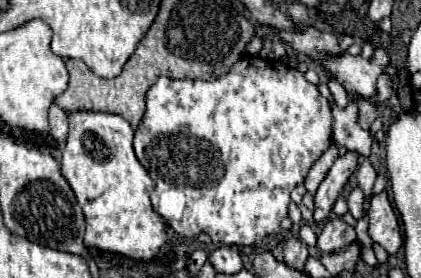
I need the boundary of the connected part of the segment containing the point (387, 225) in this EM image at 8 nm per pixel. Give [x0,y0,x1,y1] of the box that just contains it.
[368,192,402,256]

